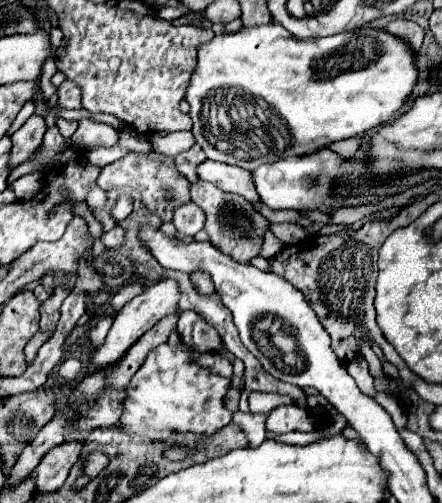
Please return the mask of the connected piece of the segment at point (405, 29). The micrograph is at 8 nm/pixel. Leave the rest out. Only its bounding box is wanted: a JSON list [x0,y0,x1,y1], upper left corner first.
[385,18,423,54]

